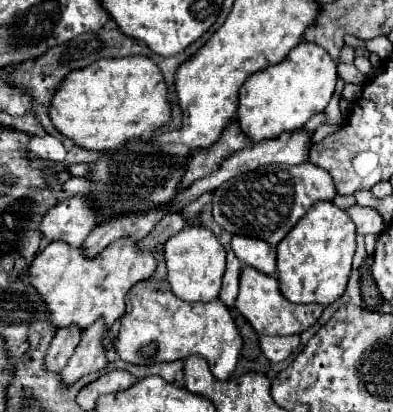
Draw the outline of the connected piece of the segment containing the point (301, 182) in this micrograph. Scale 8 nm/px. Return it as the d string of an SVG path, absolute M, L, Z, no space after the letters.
M310 161L288 167L258 167L256 171L242 173L222 183L214 191L214 221L232 235L254 237L276 245L302 219L310 205L316 201L332 201L334 195L336 189L332 177Z

